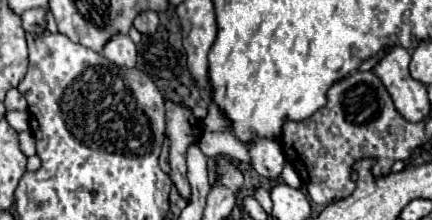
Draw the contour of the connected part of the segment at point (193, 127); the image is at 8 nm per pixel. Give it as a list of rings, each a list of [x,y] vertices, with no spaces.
[[[166,102],[166,134],[170,138],[170,178],[180,196],[190,200],[190,184],[186,180],[186,148],[202,134],[202,124],[192,112],[174,102]]]

